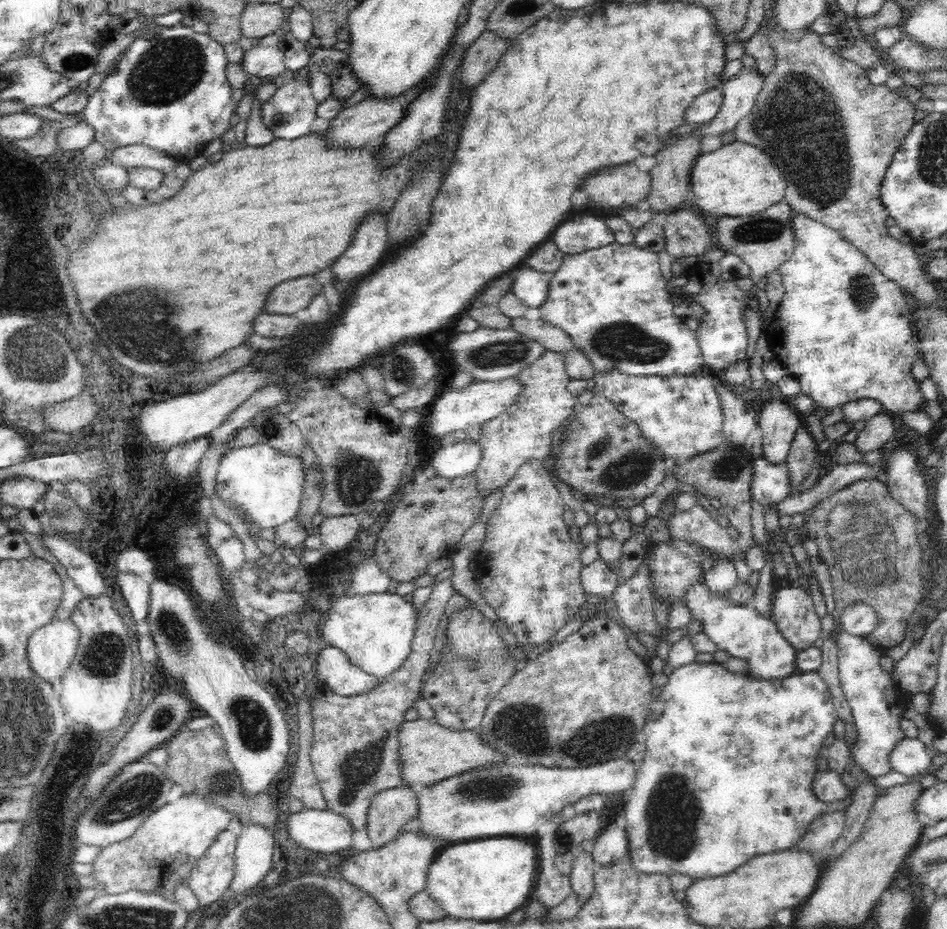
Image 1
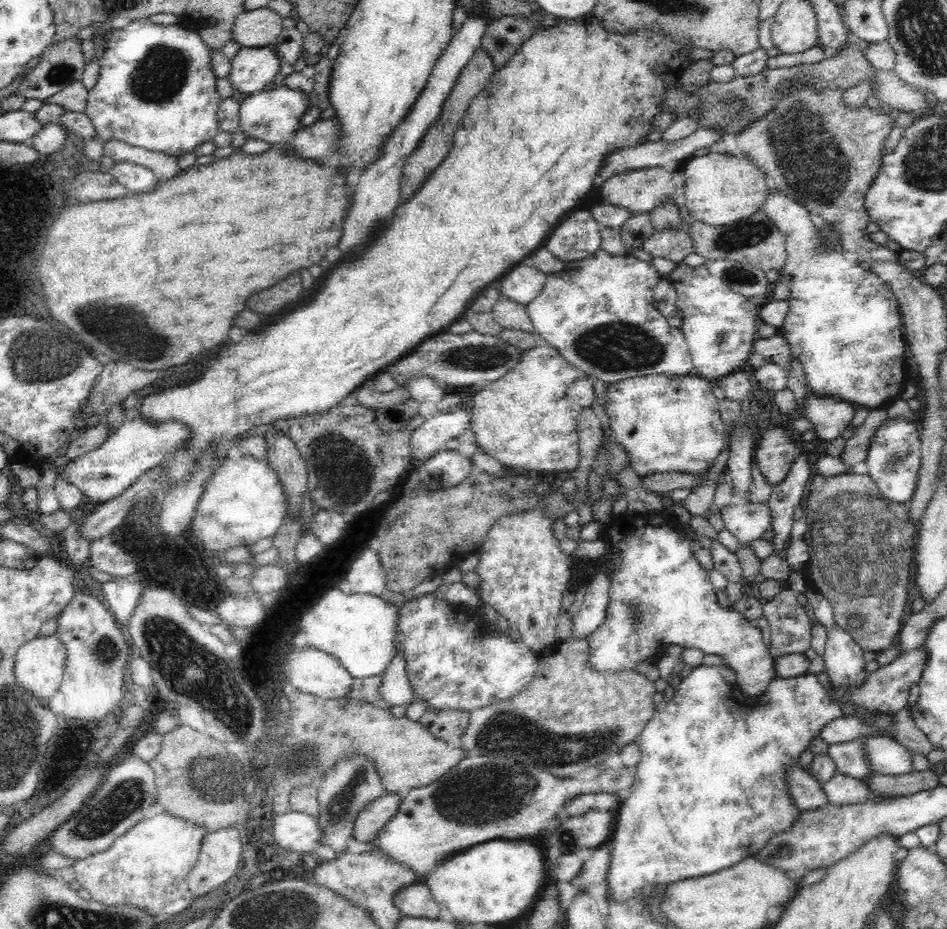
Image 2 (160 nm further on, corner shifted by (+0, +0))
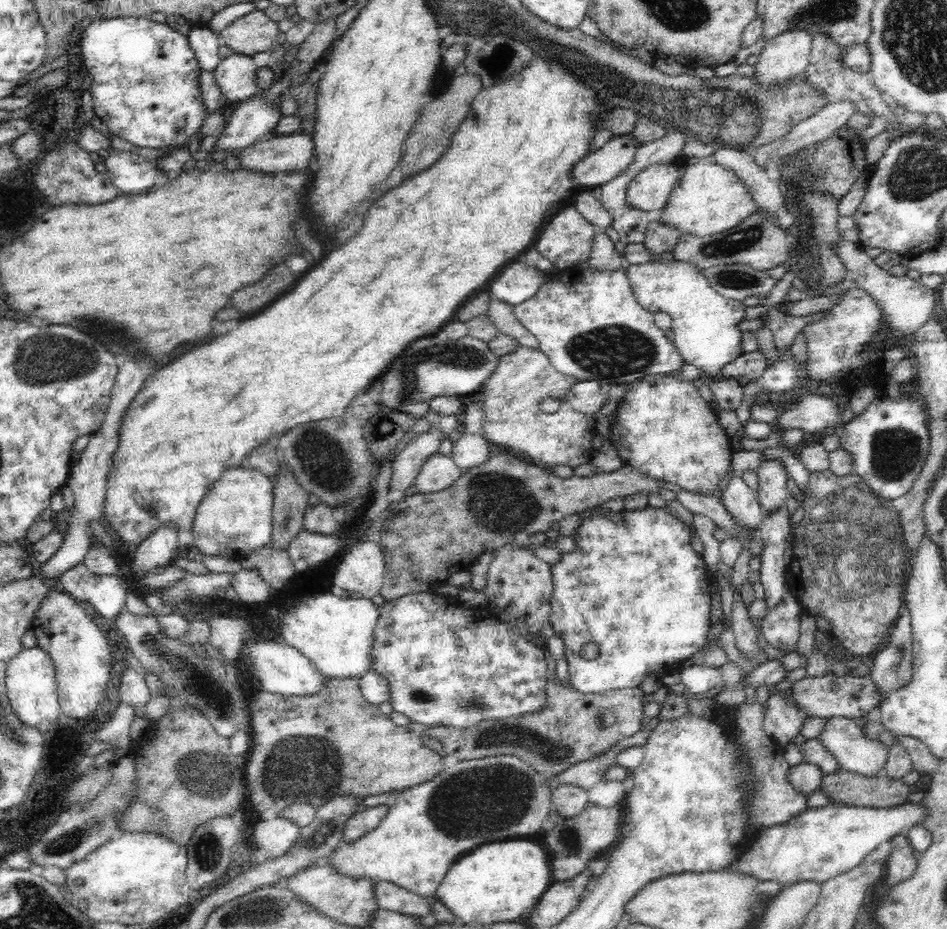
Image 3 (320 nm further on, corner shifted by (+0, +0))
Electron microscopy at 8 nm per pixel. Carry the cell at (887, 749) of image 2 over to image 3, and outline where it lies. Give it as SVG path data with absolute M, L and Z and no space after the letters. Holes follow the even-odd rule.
M839 716L825 719L822 736L818 736L817 740L822 743L821 745L831 754L840 768L868 777L882 774L890 749L886 748L879 740L870 741L864 737L863 730L854 723L854 719Z

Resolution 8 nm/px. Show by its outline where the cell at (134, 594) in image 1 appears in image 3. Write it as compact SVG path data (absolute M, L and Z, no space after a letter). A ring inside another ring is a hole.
M83 562L62 574L61 578L56 581L56 585L60 585L60 589L64 590L66 596L75 599L81 605L90 604L97 610L99 616L104 616L104 618L116 618L126 608L127 585L122 583L120 575L98 576L92 574Z

